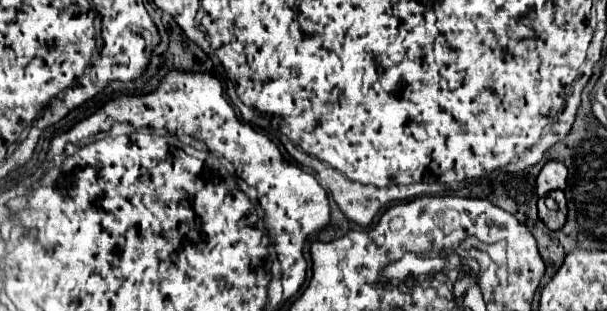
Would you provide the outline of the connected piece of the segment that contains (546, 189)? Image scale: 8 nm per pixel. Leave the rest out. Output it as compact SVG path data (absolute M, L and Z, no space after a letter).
M548 161L536 179L538 197L546 197L550 191L556 191L556 189L562 191L566 187L566 177L568 177L568 171L564 163Z

